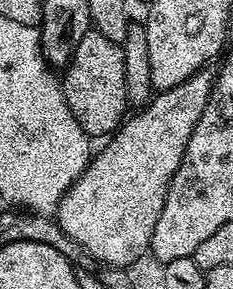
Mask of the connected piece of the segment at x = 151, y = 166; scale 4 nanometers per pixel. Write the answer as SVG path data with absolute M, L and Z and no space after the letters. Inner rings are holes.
M202 69L194 73L187 81L183 81L183 85L175 85L166 91L157 91L152 100L140 108L136 113L137 115L130 114L128 118L122 122L120 128L113 132L109 143L101 152L94 154L90 158L88 165L85 167L85 172L77 178L71 185L71 189L66 195L61 198L61 203L57 206L55 212L55 220L61 227L64 233L70 237L71 241L77 243L78 248L82 252L85 251L93 259L98 259L99 264L105 267L130 267L135 261L142 259L149 251L149 242L151 241L151 233L155 233L155 221L159 221L159 213L163 213L163 201L167 197L167 189L169 188L169 179L175 177L175 169L179 169L179 161L183 161L183 153L187 149L187 141L191 141L191 133L195 129L195 125L199 121L199 117L203 113L203 109L207 109L207 101L213 92L213 80L215 78L214 72L209 69Z

